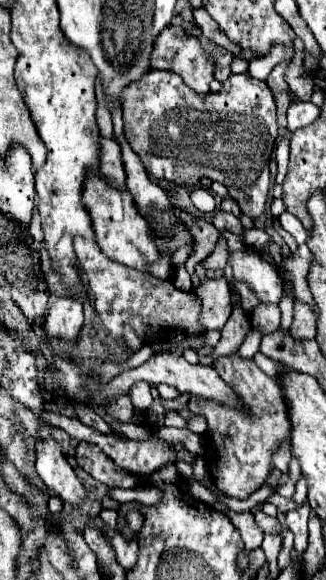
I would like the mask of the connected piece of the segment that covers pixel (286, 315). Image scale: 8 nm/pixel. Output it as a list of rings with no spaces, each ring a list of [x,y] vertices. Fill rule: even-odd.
[[[284,288],[281,302],[279,302],[279,308],[281,308],[281,326],[279,326],[279,330],[289,332],[289,326],[293,322],[293,300],[289,298]]]

